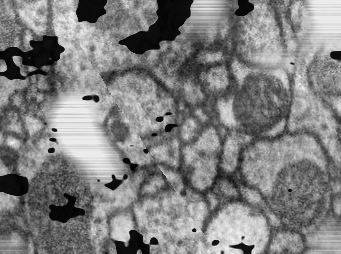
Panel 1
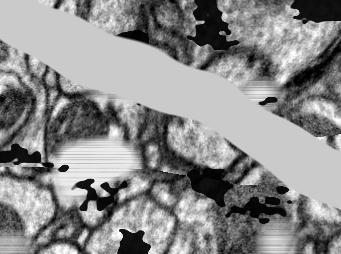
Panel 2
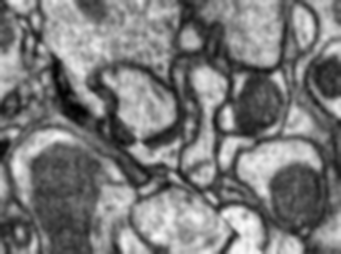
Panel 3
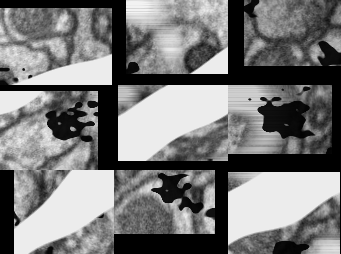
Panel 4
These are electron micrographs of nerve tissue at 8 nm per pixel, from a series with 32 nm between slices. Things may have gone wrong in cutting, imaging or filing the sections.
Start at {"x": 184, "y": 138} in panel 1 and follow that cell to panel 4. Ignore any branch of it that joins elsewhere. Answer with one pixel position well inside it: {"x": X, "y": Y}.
{"x": 101, "y": 20}

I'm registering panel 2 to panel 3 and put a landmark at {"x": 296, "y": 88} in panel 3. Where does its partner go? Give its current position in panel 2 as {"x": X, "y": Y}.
{"x": 41, "y": 116}

